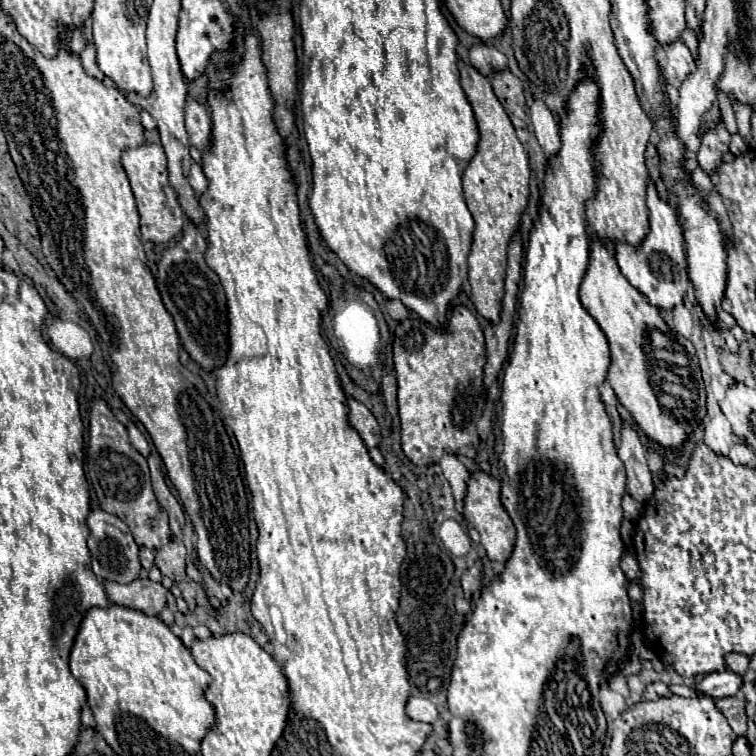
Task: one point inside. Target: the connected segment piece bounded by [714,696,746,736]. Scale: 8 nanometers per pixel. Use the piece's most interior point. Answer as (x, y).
(733, 708)

